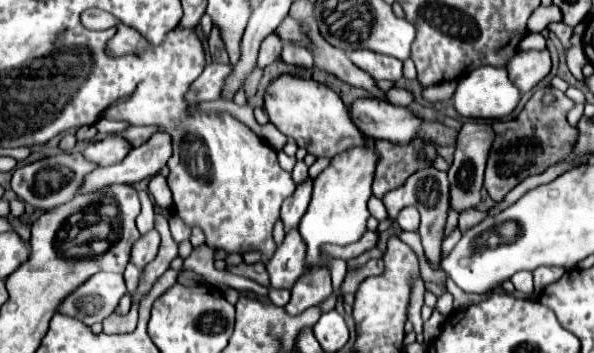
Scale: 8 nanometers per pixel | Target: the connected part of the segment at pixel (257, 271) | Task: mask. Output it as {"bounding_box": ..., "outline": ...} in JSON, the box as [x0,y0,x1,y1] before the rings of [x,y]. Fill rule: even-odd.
{"bounding_box":[230,262,270,288],"outline":[[[256,262],[256,264],[240,264],[240,266],[234,266],[230,268],[230,272],[234,274],[240,274],[244,278],[250,278],[266,288],[270,288],[270,278],[268,278],[268,272],[266,272],[266,264],[264,262]]]}

